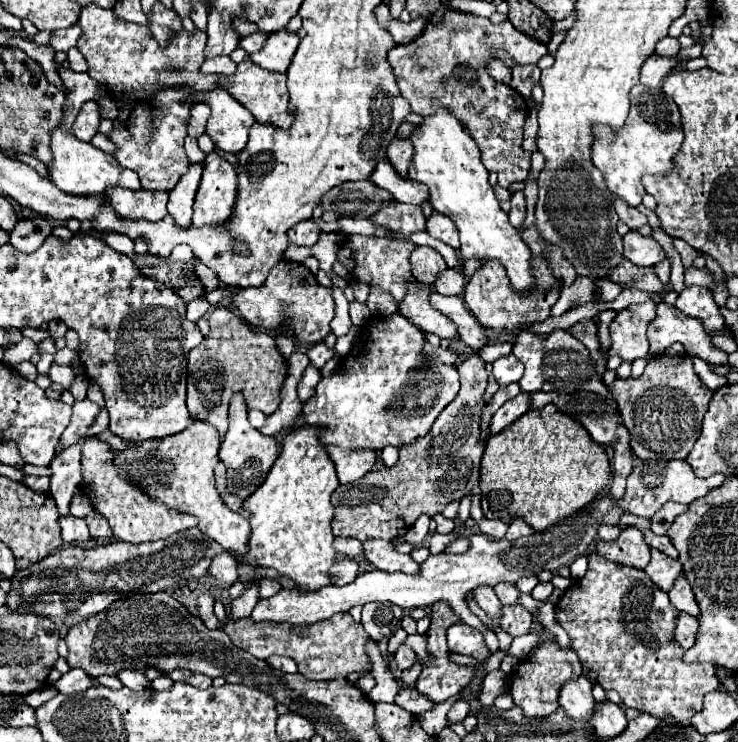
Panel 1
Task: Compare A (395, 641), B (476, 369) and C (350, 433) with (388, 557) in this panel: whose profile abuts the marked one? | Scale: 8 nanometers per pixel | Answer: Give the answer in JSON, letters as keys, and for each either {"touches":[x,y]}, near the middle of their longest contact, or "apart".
{"A":"apart","B":{"touches":[376,538]},"C":"apart"}

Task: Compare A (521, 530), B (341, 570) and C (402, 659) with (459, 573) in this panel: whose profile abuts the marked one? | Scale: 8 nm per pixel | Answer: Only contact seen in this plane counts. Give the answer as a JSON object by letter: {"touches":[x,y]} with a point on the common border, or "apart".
{"A":{"touches":[518,538]},"B":{"touches":[345,584]},"C":"apart"}

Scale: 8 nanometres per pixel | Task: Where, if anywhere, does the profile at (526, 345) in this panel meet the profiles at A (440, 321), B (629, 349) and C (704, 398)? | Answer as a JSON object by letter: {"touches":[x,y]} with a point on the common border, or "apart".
{"A":"apart","B":"apart","C":{"touches":[611,393]}}

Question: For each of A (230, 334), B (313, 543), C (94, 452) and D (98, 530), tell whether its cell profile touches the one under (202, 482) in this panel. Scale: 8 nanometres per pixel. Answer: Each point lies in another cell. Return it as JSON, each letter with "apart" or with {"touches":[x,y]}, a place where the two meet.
{"A":{"touches":[210,424]},"B":{"touches":[248,538]},"C":{"touches":[161,502]},"D":"apart"}

